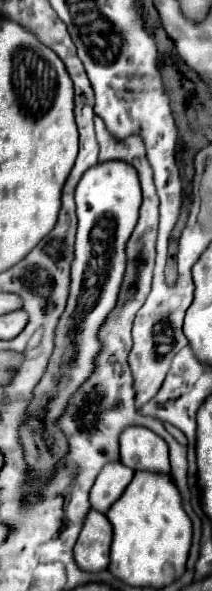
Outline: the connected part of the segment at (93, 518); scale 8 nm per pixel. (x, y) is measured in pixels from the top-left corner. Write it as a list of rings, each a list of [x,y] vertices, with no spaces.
[[[89,509],[75,545],[77,565],[85,571],[105,569],[109,565],[111,539],[113,539],[113,527],[109,519],[103,513]]]

